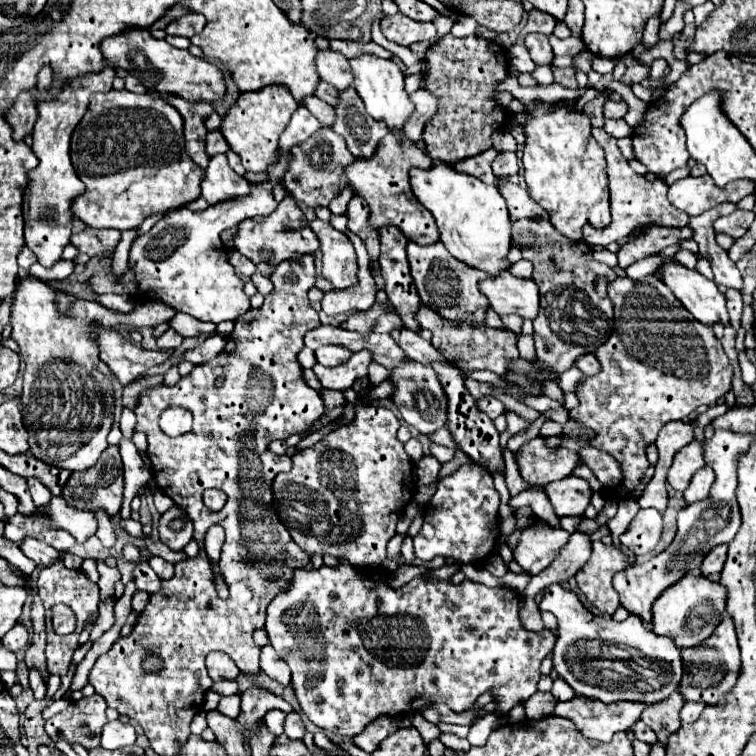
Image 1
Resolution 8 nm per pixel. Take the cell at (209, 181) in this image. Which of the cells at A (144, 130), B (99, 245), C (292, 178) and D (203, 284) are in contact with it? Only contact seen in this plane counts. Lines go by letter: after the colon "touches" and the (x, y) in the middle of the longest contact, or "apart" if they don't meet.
A: touches (201, 182)
B: apart
C: apart
D: touches (233, 198)

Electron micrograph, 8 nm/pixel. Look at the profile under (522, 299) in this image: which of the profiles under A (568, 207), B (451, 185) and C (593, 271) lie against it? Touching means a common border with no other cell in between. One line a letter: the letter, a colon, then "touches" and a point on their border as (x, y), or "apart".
A: apart
B: touches (500, 272)
C: touches (539, 300)

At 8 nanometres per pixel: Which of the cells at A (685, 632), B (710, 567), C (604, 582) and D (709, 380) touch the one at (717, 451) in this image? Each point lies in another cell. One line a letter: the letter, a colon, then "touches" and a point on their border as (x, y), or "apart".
A: touches (661, 594)
B: touches (711, 550)
C: touches (613, 585)
D: apart

